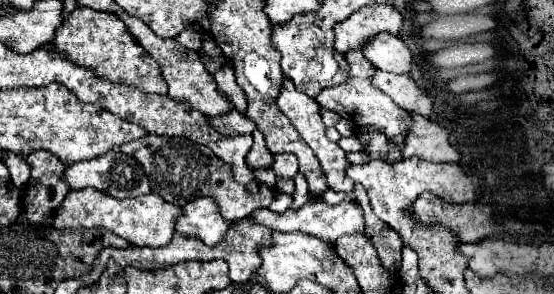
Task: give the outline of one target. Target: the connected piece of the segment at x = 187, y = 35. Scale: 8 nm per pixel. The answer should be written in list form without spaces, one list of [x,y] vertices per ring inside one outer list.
[[[182,31],[182,33],[176,35],[174,39],[180,41],[182,47],[188,47],[188,49],[194,49],[194,51],[200,51],[200,47],[202,47],[200,33],[196,33],[196,31]]]

